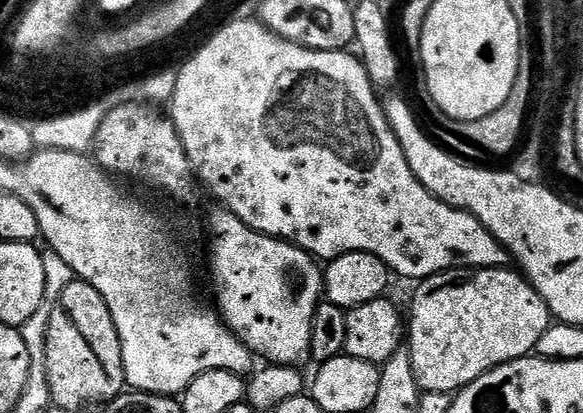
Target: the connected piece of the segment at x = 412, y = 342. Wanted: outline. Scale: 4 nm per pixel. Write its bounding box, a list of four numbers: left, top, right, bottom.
[407,266,551,394]

